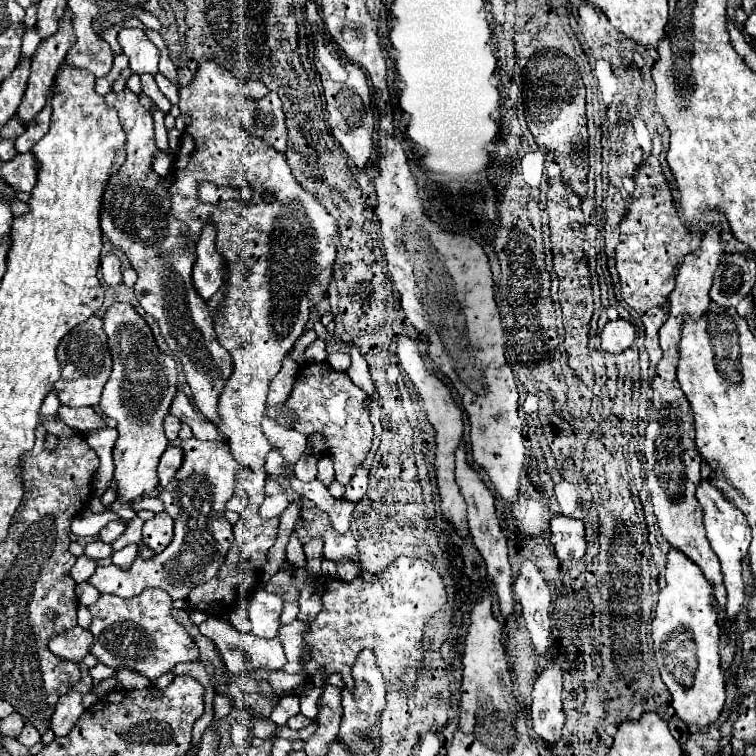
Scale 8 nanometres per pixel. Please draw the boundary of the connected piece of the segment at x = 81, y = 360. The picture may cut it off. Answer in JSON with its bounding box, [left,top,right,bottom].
[55,317,113,407]

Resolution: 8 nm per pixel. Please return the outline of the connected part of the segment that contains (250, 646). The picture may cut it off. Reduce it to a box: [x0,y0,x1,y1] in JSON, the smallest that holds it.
[198,617,285,675]

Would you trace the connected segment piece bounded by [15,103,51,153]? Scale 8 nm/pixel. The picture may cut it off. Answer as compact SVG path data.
M47 103L47 107L29 123L25 133L21 137L17 137L17 141L15 141L17 153L27 153L49 131L49 117L51 117L51 107Z

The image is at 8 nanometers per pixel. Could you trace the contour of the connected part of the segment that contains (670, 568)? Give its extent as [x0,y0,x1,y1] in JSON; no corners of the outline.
[651,549,725,731]

